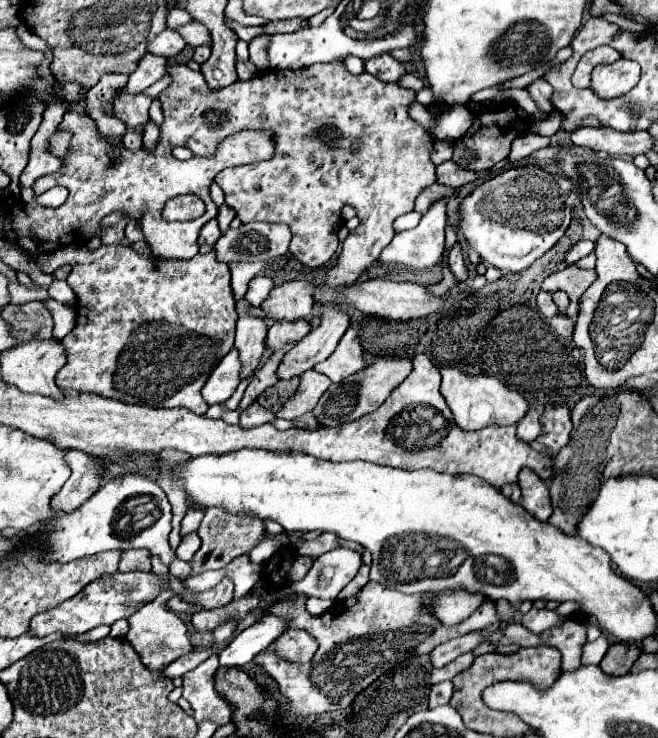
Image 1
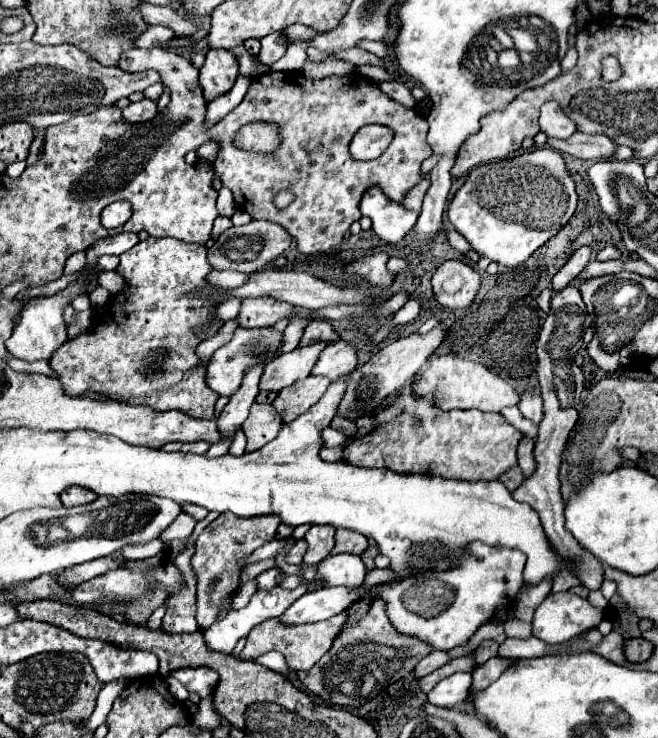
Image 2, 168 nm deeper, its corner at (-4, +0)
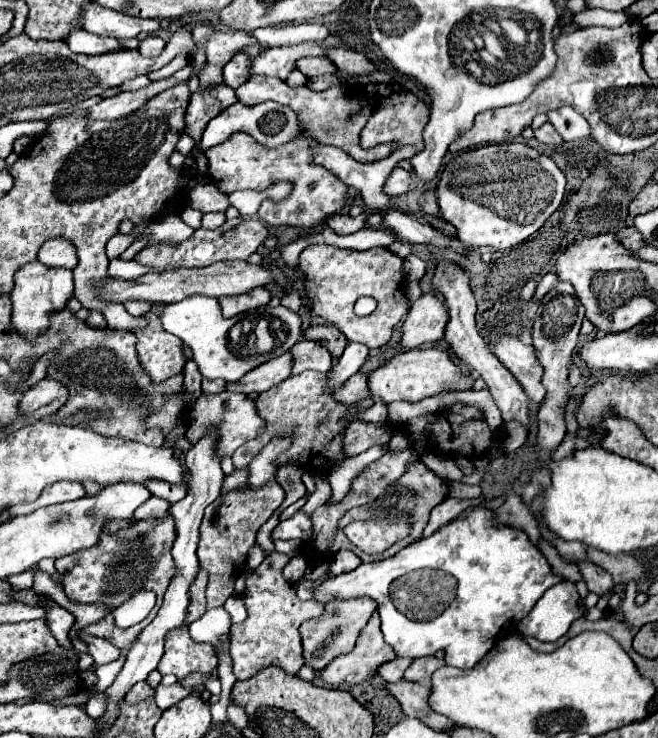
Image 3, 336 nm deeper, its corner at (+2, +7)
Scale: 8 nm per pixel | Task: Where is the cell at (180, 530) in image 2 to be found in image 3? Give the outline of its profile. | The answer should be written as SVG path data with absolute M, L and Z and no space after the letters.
M152 495L150 499L148 499L148 503L144 503L142 507L138 507L136 509L136 519L148 519L148 517L152 517L152 515L162 515L162 513L166 513L170 509L170 503L166 501L166 499L162 499L162 497L156 497L156 495Z

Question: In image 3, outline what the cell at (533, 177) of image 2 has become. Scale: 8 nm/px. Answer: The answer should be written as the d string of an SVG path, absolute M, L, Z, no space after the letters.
M492 143L460 151L456 157L452 157L444 165L440 181L436 185L436 195L440 215L456 227L456 237L466 247L476 249L488 245L492 249L506 251L526 241L532 233L536 233L544 225L544 221L562 203L564 187L566 187L564 173L556 167L556 163L550 157L542 155L538 149L526 143Z

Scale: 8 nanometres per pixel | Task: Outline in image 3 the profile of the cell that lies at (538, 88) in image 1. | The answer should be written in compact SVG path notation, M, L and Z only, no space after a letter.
M560 107L550 111L548 121L554 125L554 129L560 133L564 141L586 139L590 135L588 121L580 113L576 113L572 107Z

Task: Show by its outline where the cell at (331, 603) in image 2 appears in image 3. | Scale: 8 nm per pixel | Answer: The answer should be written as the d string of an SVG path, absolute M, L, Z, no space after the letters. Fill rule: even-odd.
M476 507L466 517L456 519L456 521L440 527L434 535L424 537L424 539L408 545L406 549L402 549L394 557L384 559L384 561L376 561L376 563L362 563L358 569L354 569L350 573L330 577L328 581L314 587L312 591L314 591L314 599L320 603L328 603L330 597L350 599L350 597L368 595L368 597L378 601L378 613L382 617L384 639L388 645L392 645L392 649L400 657L416 659L422 655L434 655L436 651L444 651L448 665L458 667L458 669L470 669L496 645L496 641L500 641L506 635L506 627L508 627L508 633L512 633L516 623L532 611L532 607L544 595L544 591L562 583L562 581L564 579L560 575L552 573L550 563L546 561L542 551L528 539L528 535L524 531L500 525L500 523L496 523L492 509ZM424 567L426 569L440 569L440 571L456 577L456 581L458 581L456 599L446 607L446 611L438 613L438 617L432 617L428 621L412 621L404 613L400 613L396 609L396 605L392 603L390 583L394 579L414 571L414 569L424 569Z

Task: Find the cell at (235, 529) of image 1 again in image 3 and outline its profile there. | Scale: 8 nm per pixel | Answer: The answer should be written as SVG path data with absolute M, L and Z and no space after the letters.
M276 483L264 485L264 489L244 489L244 493L236 493L236 489L232 489L212 501L212 505L208 505L200 525L200 541L196 551L200 567L208 573L208 607L222 607L224 601L234 595L234 581L244 571L246 555L248 549L256 543L258 529L272 517L272 513L282 505L282 501L284 489L280 487L280 483Z

